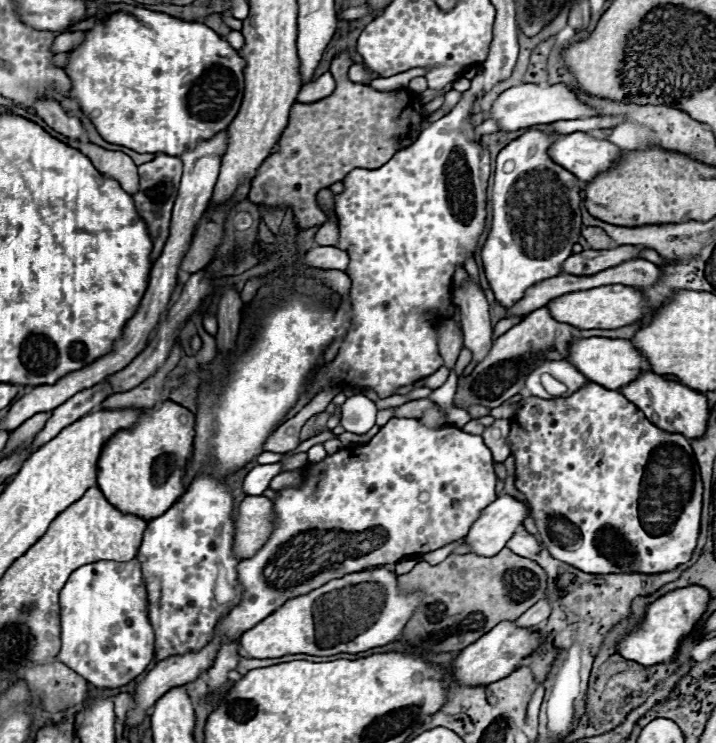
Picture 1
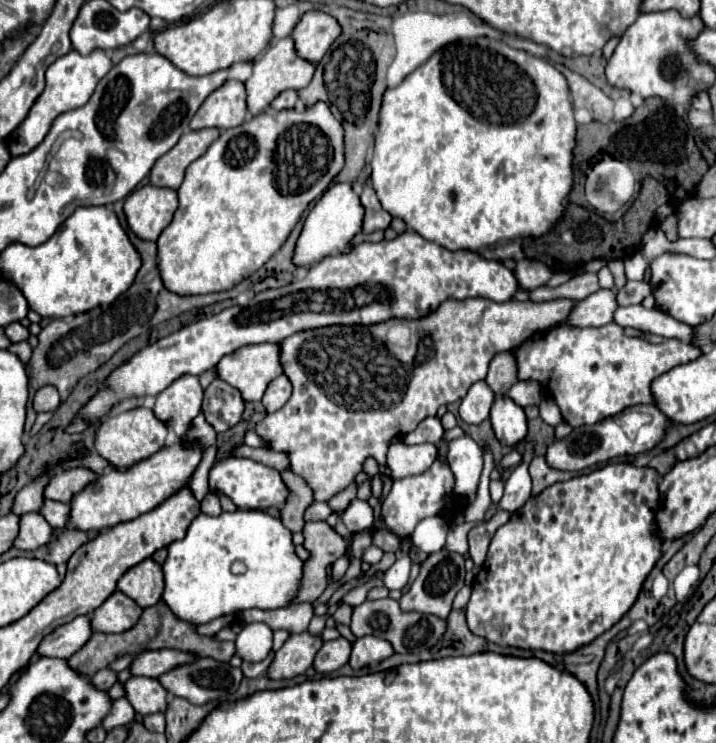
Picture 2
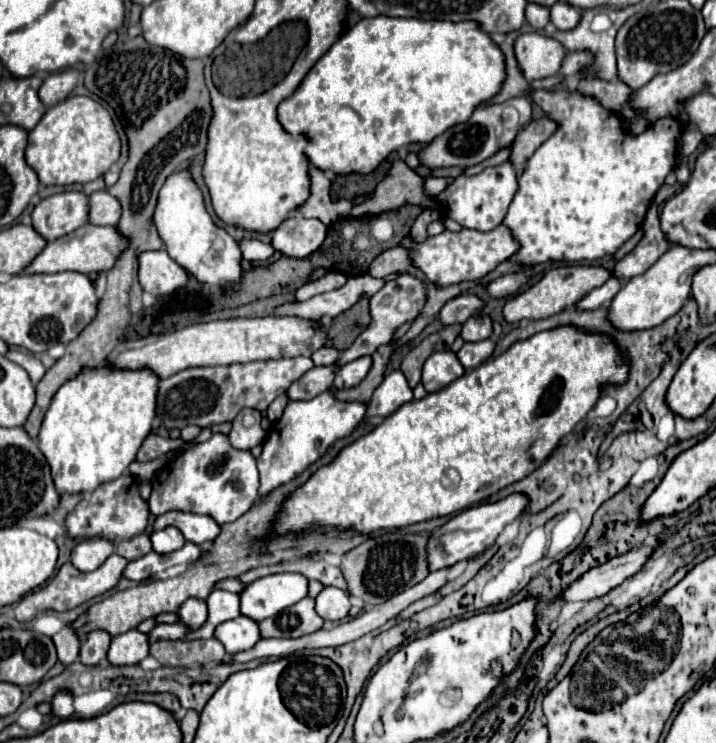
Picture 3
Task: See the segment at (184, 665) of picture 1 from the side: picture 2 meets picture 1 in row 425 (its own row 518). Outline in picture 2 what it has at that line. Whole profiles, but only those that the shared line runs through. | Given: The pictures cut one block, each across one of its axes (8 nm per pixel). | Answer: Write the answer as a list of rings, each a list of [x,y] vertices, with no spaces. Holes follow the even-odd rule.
[[[438,460],[424,474],[408,476],[408,478],[402,478],[402,480],[394,480],[388,496],[382,502],[382,514],[386,518],[386,526],[392,532],[396,532],[398,536],[402,536],[402,538],[410,536],[412,530],[416,528],[416,524],[422,518],[436,516],[442,510],[444,496],[452,492],[452,486],[454,486],[454,476],[452,476],[448,464],[442,464]]]

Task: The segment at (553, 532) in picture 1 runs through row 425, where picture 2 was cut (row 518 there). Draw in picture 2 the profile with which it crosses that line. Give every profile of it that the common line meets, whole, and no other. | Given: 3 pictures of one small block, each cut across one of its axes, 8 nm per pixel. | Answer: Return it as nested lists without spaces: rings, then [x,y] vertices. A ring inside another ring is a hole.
[[[608,464],[592,474],[572,478],[568,482],[558,482],[548,486],[544,492],[532,496],[518,512],[510,516],[510,520],[494,534],[488,556],[474,580],[472,596],[466,606],[466,620],[472,634],[482,636],[490,642],[496,642],[500,646],[514,646],[524,650],[546,650],[546,652],[574,652],[586,644],[590,644],[594,638],[610,630],[634,604],[642,582],[654,568],[656,560],[660,558],[660,538],[654,532],[654,516],[658,512],[658,474],[652,468],[638,468],[634,464]]]

